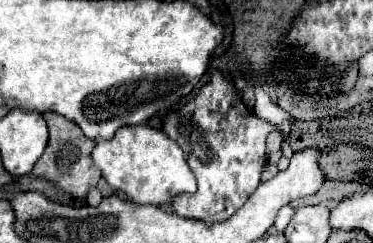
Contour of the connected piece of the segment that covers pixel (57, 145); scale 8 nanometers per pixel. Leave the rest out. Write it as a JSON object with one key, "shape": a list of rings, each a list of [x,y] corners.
{"shape":[[[45,112],[43,118],[45,118],[47,128],[49,128],[49,142],[47,142],[43,156],[35,164],[33,174],[53,182],[59,192],[69,194],[73,200],[87,200],[89,190],[95,188],[99,178],[101,178],[99,168],[91,160],[91,150],[93,150],[95,142],[89,140],[73,120],[69,120],[61,114]]]}

